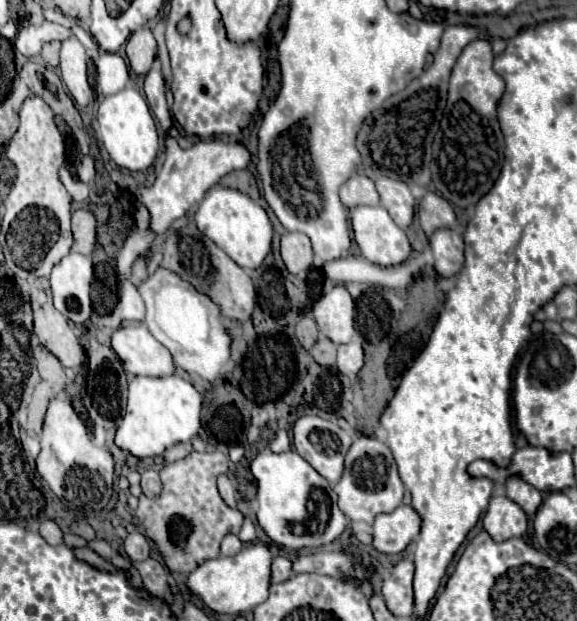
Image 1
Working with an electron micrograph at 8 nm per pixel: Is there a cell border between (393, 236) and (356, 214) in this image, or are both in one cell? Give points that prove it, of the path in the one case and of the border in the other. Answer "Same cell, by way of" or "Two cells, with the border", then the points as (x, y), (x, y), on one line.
Same cell, by way of (375, 224)

